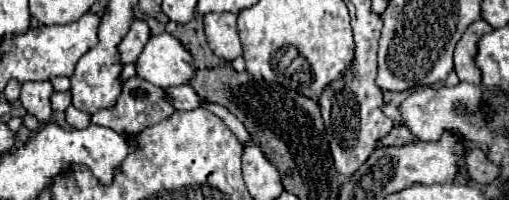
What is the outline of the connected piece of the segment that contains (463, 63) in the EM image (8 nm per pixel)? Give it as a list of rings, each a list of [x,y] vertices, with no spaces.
[[[477,20],[473,22],[465,34],[461,36],[461,40],[457,42],[457,48],[455,48],[455,72],[459,76],[461,82],[471,82],[475,86],[481,84],[481,76],[479,76],[479,68],[475,68],[475,62],[473,62],[473,56],[475,56],[475,44],[479,42],[479,38],[487,32],[491,32],[493,28],[485,22],[485,20]]]

